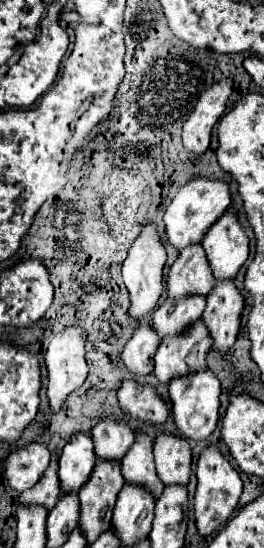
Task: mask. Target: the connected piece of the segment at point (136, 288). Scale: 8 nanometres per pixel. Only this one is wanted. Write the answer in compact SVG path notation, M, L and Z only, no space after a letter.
M146 225L140 233L140 237L132 243L128 257L122 265L122 275L124 275L124 285L130 293L130 309L128 309L128 317L132 319L134 325L138 325L142 321L142 317L150 311L156 309L158 299L164 291L164 281L162 281L162 269L166 263L166 249L156 233L154 225Z

